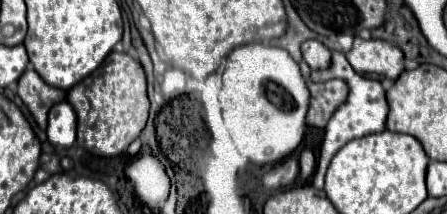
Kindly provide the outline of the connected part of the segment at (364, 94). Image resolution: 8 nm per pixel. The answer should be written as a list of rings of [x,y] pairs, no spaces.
[[[336,50],[334,52],[334,66],[328,66],[326,70],[314,70],[310,74],[310,80],[312,82],[326,82],[326,80],[332,80],[332,78],[342,78],[348,82],[350,86],[350,94],[348,94],[348,100],[334,112],[334,116],[330,118],[330,122],[326,124],[326,134],[324,134],[324,142],[322,142],[322,148],[320,148],[320,158],[318,158],[318,166],[316,166],[316,172],[312,176],[312,186],[322,190],[324,188],[324,176],[326,176],[326,168],[330,164],[330,160],[334,158],[334,154],[350,140],[354,138],[360,138],[360,136],[366,136],[366,134],[374,134],[374,132],[382,132],[386,128],[386,116],[388,116],[388,102],[386,102],[386,92],[382,88],[382,84],[378,80],[370,80],[370,78],[364,78],[360,76],[352,66],[350,62],[346,60],[344,52]]]

